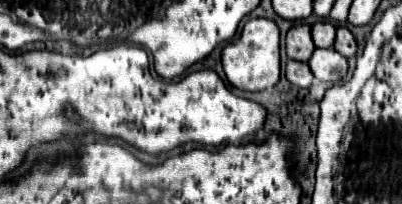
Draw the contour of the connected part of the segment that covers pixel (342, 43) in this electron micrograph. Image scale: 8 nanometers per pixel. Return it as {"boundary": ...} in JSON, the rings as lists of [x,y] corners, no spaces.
{"boundary":[[[343,25],[337,29],[337,37],[335,37],[335,45],[333,45],[343,57],[353,57],[357,51],[357,41],[353,37],[353,33]]]}

